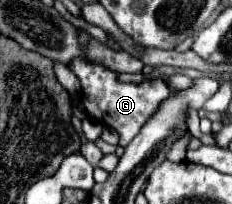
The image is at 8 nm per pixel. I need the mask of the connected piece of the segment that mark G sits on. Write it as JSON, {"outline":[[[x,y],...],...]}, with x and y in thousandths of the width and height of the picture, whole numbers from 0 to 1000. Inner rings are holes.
{"outline":[[[323,289],[297,328],[349,397],[358,515],[366,515],[375,574],[427,593],[435,613],[504,632],[522,721],[565,701],[565,681],[599,652],[616,603],[685,525],[685,495],[720,485],[720,466],[737,456],[728,426],[694,387],[642,387],[642,397],[616,397],[591,417],[582,407],[513,407],[496,387],[496,358],[478,338],[453,338],[444,319],[392,319],[392,309]]]}

